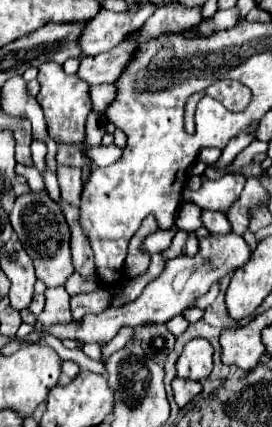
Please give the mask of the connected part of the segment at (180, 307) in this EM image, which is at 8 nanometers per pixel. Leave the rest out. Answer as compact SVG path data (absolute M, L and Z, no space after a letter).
M228 232L228 234L210 234L206 238L198 238L198 252L194 256L182 254L174 260L168 260L162 274L156 280L152 280L134 302L128 302L128 304L118 306L118 308L108 306L100 314L84 316L80 322L72 320L68 324L54 324L50 328L36 326L36 330L32 334L28 334L24 340L26 342L40 342L42 334L52 334L58 340L70 338L70 340L78 340L78 342L106 344L124 326L136 328L136 326L142 326L142 324L148 324L148 322L164 324L170 318L174 318L176 314L182 314L196 298L206 294L210 290L210 286L214 282L218 282L222 276L226 276L226 274L234 272L236 268L240 268L242 264L246 264L250 254L252 254L252 250L246 244L246 240L238 234L232 234L232 232Z

